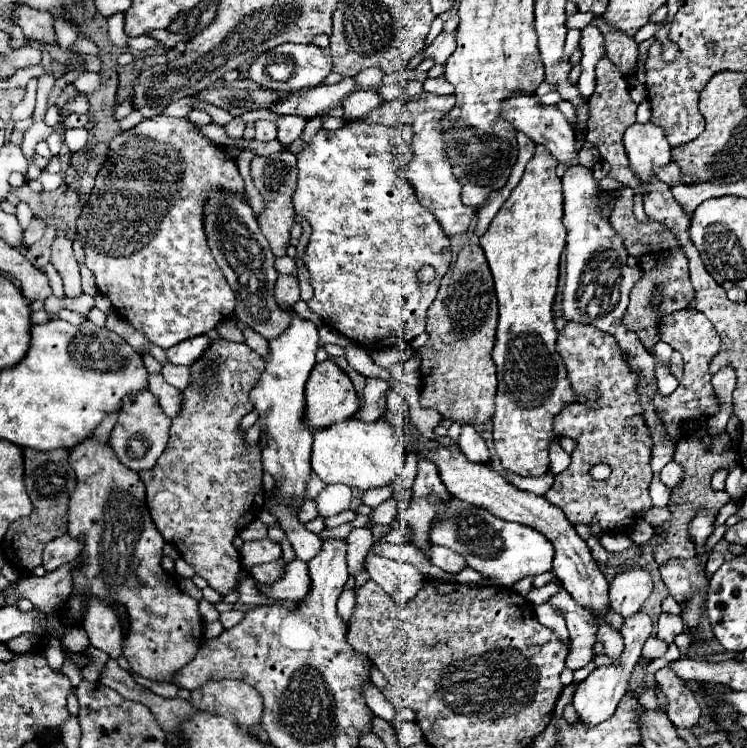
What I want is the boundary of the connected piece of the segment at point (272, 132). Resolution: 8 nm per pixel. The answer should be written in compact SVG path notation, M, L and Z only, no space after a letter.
M256 121L256 141L276 139L276 125L272 121Z

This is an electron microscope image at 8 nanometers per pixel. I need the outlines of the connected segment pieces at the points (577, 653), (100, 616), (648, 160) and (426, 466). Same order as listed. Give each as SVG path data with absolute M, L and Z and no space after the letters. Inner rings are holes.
M560 589L560 593L556 593L556 597L548 599L548 603L552 607L556 607L566 621L570 641L572 641L572 647L570 647L570 653L566 659L566 667L576 671L594 657L592 645L596 641L596 621L584 607L574 603L574 599L568 595L566 589Z
M90 599L82 627L88 633L92 647L108 653L112 659L122 657L124 637L122 637L118 617L114 615L112 609L102 605L98 599Z
M634 123L628 127L624 133L624 147L630 169L640 181L640 187L634 187L634 191L640 197L646 197L650 183L656 177L656 169L672 161L672 147L668 145L664 131L654 123Z
M418 457L418 475L412 485L414 497L408 509L400 515L400 521L414 531L414 545L422 547L424 551L430 545L428 531L434 523L434 517L444 511L444 499L448 499L448 491L440 479L434 461L428 457Z

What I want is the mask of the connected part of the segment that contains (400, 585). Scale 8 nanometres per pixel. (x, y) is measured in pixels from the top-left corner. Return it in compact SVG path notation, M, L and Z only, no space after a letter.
M378 553L366 555L364 567L370 577L398 601L398 605L406 605L410 599L414 599L414 595L422 589L422 581L426 579L410 563L392 561Z

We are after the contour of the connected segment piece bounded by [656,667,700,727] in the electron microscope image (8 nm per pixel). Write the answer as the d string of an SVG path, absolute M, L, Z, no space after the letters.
M664 667L656 673L656 683L658 683L658 689L664 693L664 697L668 699L666 713L670 717L670 721L676 727L698 725L700 705L698 705L696 697L692 695L692 691L684 687L684 681L680 677L676 677L674 671Z

